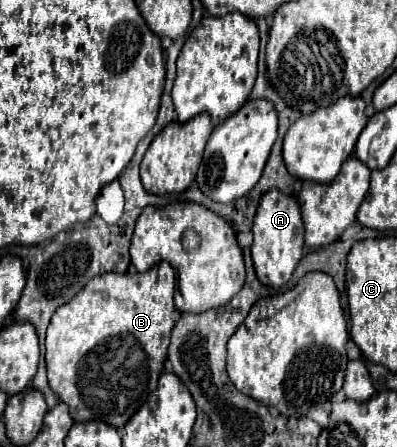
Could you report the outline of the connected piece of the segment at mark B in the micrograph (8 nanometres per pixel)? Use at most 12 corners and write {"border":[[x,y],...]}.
{"border":[[105,272],[47,328],[51,390],[117,430],[157,388],[175,272]]}

